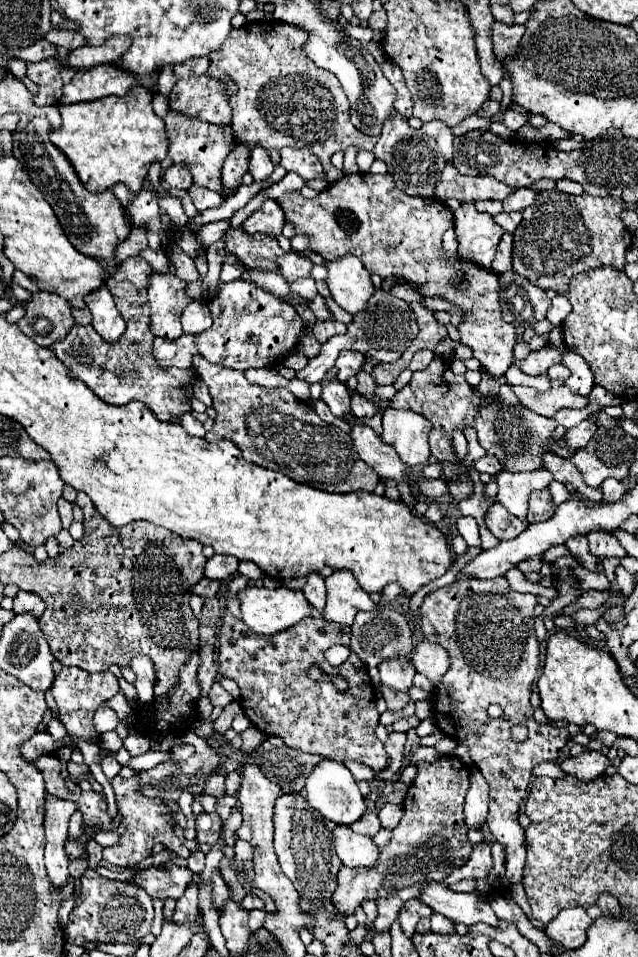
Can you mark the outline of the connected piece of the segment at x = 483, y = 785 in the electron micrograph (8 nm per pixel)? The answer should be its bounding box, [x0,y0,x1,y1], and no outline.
[465,766,489,828]

